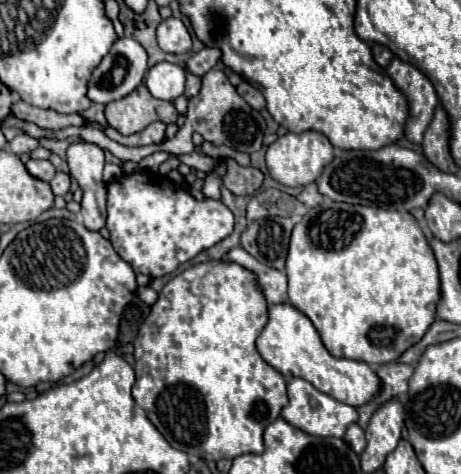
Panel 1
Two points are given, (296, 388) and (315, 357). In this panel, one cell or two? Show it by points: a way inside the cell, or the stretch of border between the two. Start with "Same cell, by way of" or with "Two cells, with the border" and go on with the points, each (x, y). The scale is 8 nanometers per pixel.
Two cells, with the border (287, 381), (300, 377), (305, 379), (305, 381), (309, 381), (321, 393), (327, 393), (327, 395), (331, 395), (337, 401), (348, 403), (357, 408)

